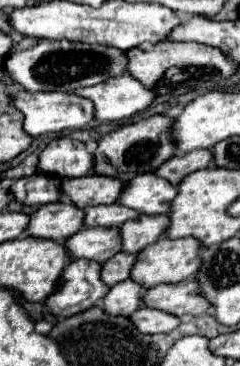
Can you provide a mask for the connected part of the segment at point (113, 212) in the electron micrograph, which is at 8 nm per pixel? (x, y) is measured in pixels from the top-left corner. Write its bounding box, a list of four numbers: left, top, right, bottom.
[84,204,140,228]

